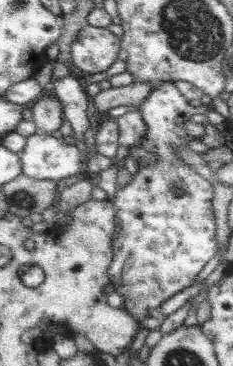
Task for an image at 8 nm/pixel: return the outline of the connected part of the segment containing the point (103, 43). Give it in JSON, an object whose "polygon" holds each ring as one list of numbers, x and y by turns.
{"polygon":[[87,25,71,44,72,63,88,74,107,72,118,60,120,49,120,38,110,30]]}

